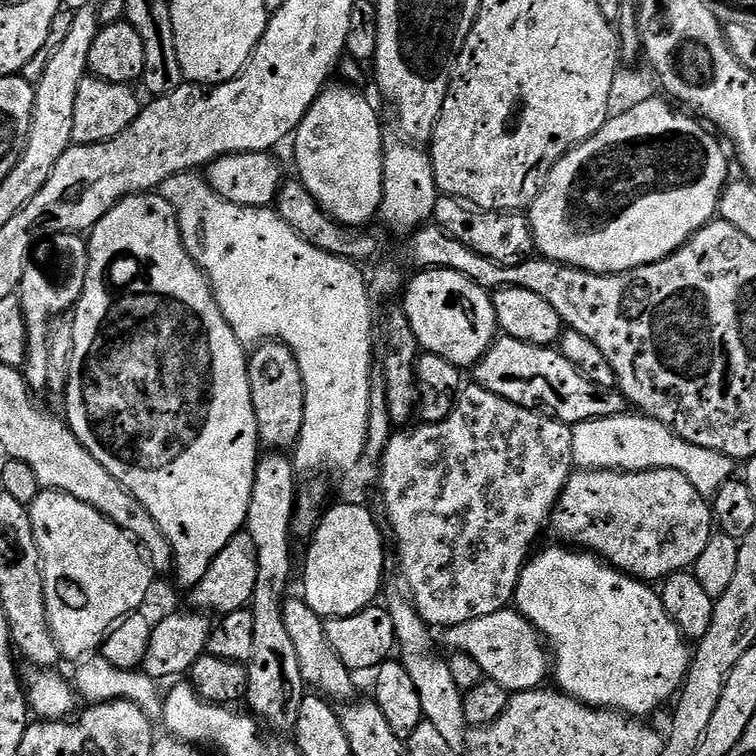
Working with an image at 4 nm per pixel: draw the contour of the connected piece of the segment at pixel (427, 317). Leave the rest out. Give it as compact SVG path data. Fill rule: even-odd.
M429 268L417 273L413 280L411 277L402 294L402 311L410 322L410 330L414 330L414 338L418 338L425 353L446 358L446 362L461 370L475 369L477 362L498 339L489 289L478 286L466 278L466 274L454 270Z

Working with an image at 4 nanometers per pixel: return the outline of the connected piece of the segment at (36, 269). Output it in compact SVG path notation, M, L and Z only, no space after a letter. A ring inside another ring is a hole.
M58 232L39 241L34 249L34 263L24 272L18 289L28 334L28 354L22 371L24 381L33 393L43 393L48 387L50 378L48 338L52 334L53 321L75 309L86 286L87 269L88 241L83 235L75 232Z

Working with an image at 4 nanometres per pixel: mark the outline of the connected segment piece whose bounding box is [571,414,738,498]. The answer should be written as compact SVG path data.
M625 414L623 416L611 416L610 418L594 418L586 422L578 422L571 425L572 429L572 462L577 469L587 470L590 472L645 472L646 470L678 470L678 474L686 474L690 486L694 486L694 490L698 490L698 494L702 494L706 498L715 498L718 490L722 490L722 486L726 486L728 480L733 479L738 472L737 461L730 459L726 454L718 454L718 450L706 450L706 446L694 446L694 442L686 442L686 438L678 438L678 434L674 434L674 430L670 430L662 422L651 420L649 416L643 414Z

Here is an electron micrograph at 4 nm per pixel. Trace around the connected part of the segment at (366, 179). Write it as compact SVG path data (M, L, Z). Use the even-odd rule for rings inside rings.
M335 84L325 87L320 97L310 106L306 118L302 118L302 122L296 127L295 175L304 183L306 190L314 194L324 213L347 228L363 229L372 219L380 216L380 204L384 201L382 174L386 133L380 129L380 116L376 113L375 106L362 93L355 92L352 86Z

